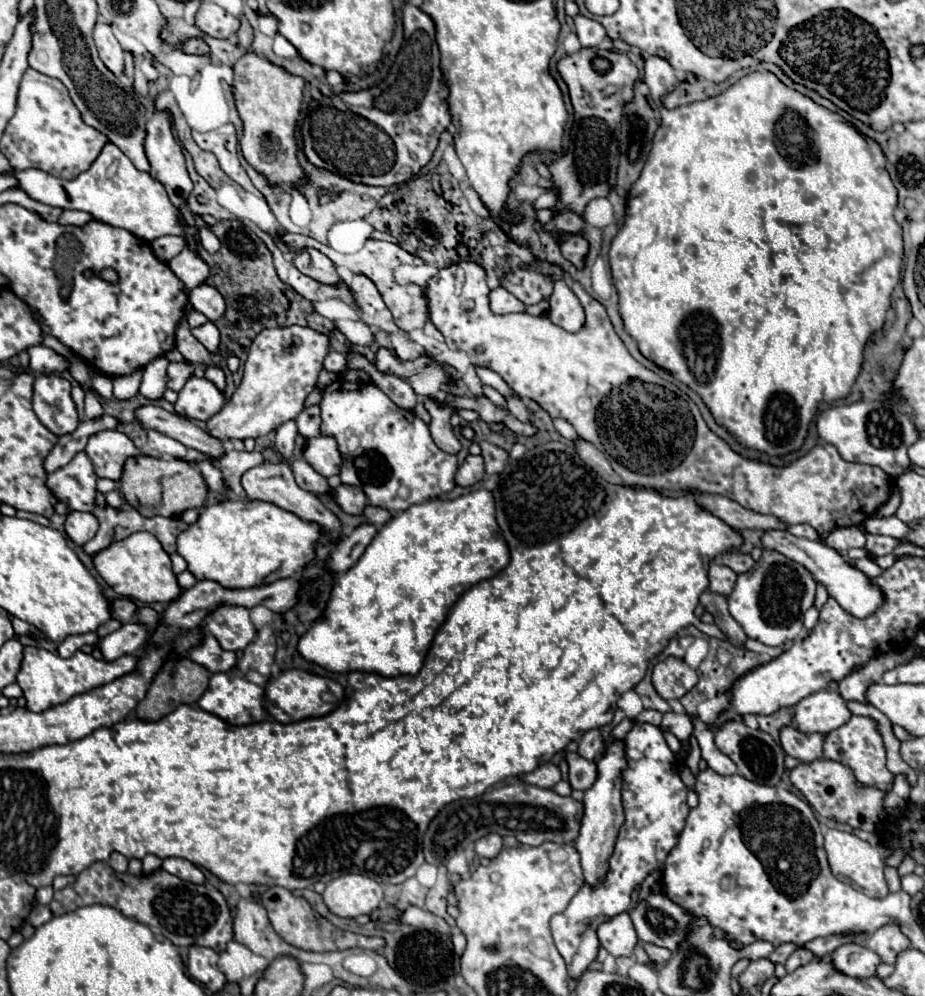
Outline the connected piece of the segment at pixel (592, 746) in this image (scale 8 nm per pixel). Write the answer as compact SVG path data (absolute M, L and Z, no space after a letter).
M589 730L581 738L577 754L581 754L587 760L595 760L597 756L601 756L603 750L605 750L605 740L601 738L601 732L599 730Z

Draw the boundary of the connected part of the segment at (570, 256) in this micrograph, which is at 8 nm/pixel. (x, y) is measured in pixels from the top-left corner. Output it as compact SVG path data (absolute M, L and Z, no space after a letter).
M553 232L555 232L556 236L560 237L559 247L561 252L563 252L563 256L571 264L575 264L577 268L581 268L583 266L583 258L585 258L585 254L589 250L587 240L581 234L561 234L561 232Z

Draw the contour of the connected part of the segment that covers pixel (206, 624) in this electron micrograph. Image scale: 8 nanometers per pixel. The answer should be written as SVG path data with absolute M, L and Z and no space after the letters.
M221 604L211 610L201 622L203 632L213 634L221 648L243 650L255 638L255 626L249 618L249 610L243 606Z

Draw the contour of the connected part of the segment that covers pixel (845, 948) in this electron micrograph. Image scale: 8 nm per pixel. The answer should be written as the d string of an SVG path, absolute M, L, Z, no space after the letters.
M853 942L841 944L839 948L835 948L829 960L835 966L835 970L855 978L875 976L875 968L881 964L879 956L873 950Z

